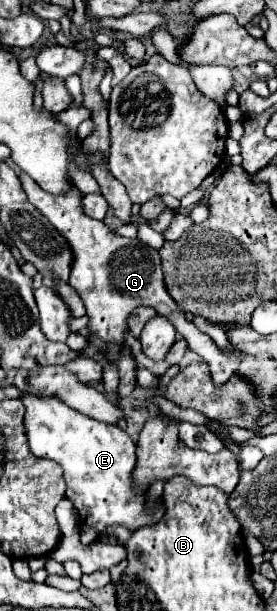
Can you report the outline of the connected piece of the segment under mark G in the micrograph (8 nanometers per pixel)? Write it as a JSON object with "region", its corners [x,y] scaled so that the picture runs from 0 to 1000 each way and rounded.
{"region":[[[72,283],[79,306],[101,319],[101,329],[144,342],[152,352],[202,372],[202,378],[245,394],[260,408],[260,437],[253,437],[253,466],[289,480],[310,512],[325,516],[325,542],[332,548],[368,552],[375,558],[448,561],[448,542],[462,538],[455,519],[477,512],[477,506],[505,499],[556,502],[570,512],[606,519],[635,542],[679,558],[679,568],[708,574],[744,594],[758,594],[765,617],[780,630],[809,627],[866,597],[866,584],[845,578],[801,574],[744,545],[715,542],[650,509],[635,493],[614,486],[599,463],[592,463],[592,444],[585,444],[585,424],[563,408],[520,401],[498,388],[462,391],[426,381],[412,381],[375,362],[332,358],[303,349],[296,322],[274,306],[253,306],[238,316],[181,319],[123,293],[108,293],[94,283]]]}

